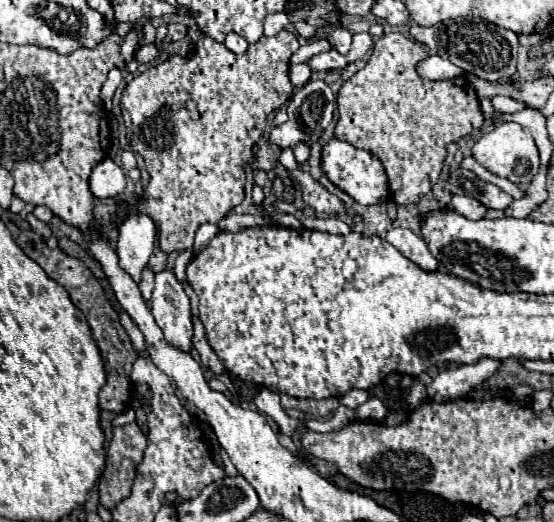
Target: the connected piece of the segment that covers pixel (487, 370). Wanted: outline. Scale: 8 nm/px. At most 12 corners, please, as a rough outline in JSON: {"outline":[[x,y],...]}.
{"outline":[[499,359],[445,369],[427,386],[438,403],[465,397],[487,381]]}

